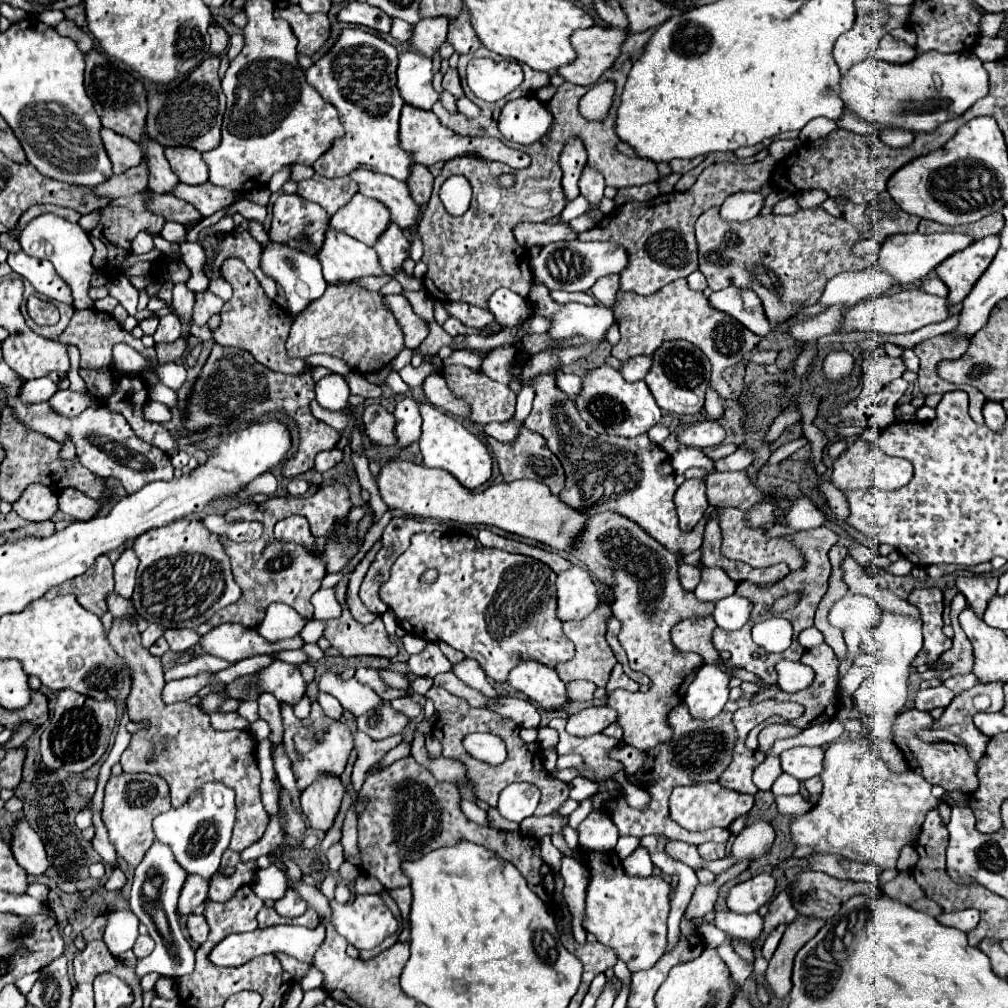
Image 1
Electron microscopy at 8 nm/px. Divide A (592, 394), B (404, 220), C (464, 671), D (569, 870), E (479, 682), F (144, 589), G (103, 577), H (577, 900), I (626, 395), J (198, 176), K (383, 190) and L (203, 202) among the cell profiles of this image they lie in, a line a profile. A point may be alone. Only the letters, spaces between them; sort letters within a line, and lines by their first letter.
A I
B K
C E
D H
F
G
J
L

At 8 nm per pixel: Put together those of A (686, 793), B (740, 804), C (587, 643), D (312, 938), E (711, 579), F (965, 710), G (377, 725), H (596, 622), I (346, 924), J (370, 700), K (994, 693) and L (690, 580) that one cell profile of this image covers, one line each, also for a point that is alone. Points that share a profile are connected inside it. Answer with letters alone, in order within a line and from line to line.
A B
C H
D
E
F K
G
I
J
L

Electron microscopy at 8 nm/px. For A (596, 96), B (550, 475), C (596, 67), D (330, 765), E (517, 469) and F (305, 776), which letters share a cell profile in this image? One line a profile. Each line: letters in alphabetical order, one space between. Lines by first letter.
A
B E
C
D F

